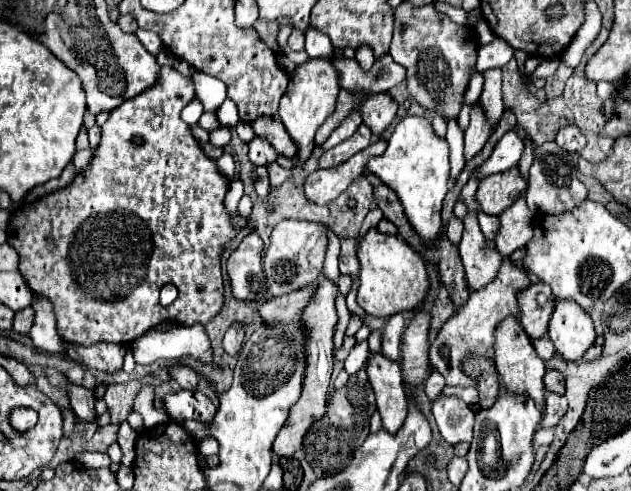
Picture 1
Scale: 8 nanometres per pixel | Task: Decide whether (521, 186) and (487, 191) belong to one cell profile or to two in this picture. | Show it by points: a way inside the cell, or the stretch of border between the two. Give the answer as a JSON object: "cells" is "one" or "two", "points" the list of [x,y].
{"cells":"one","points":[[504,191]]}

